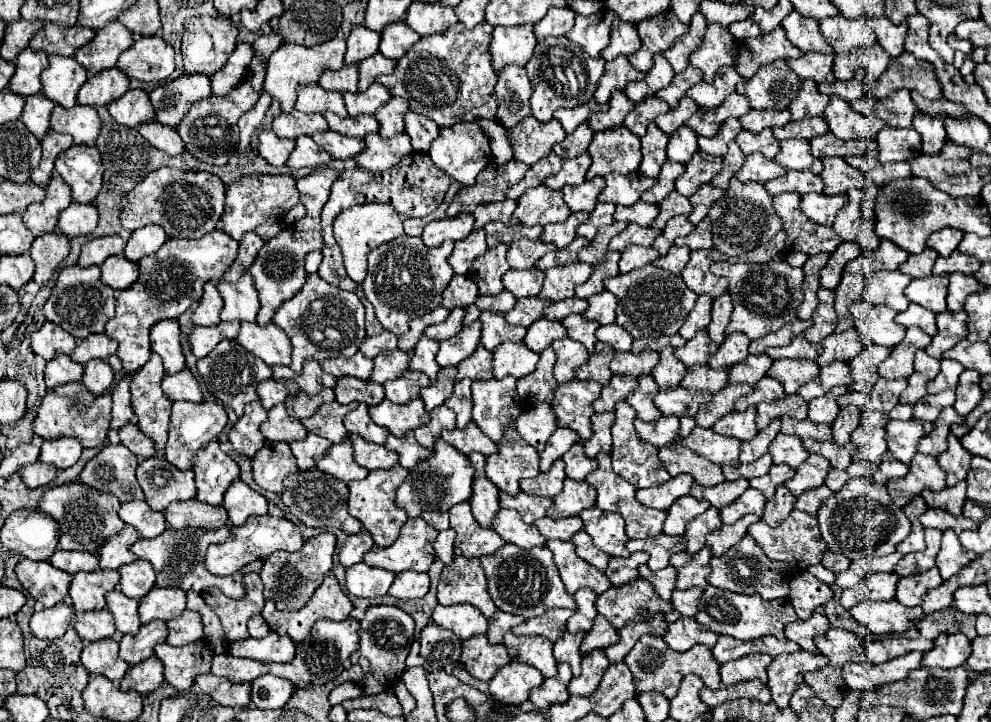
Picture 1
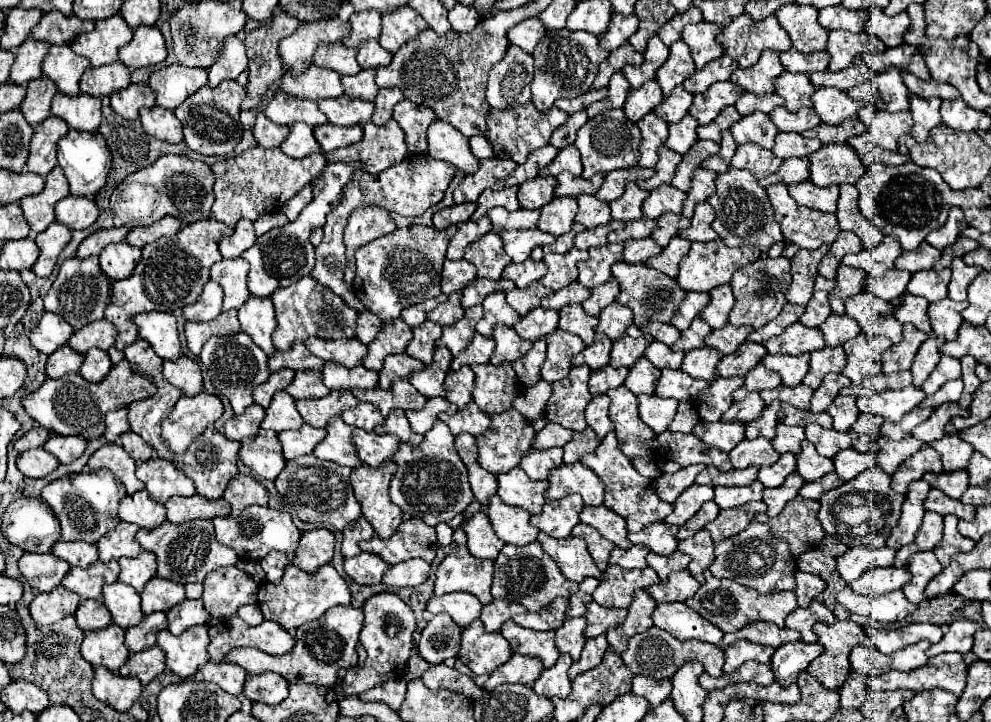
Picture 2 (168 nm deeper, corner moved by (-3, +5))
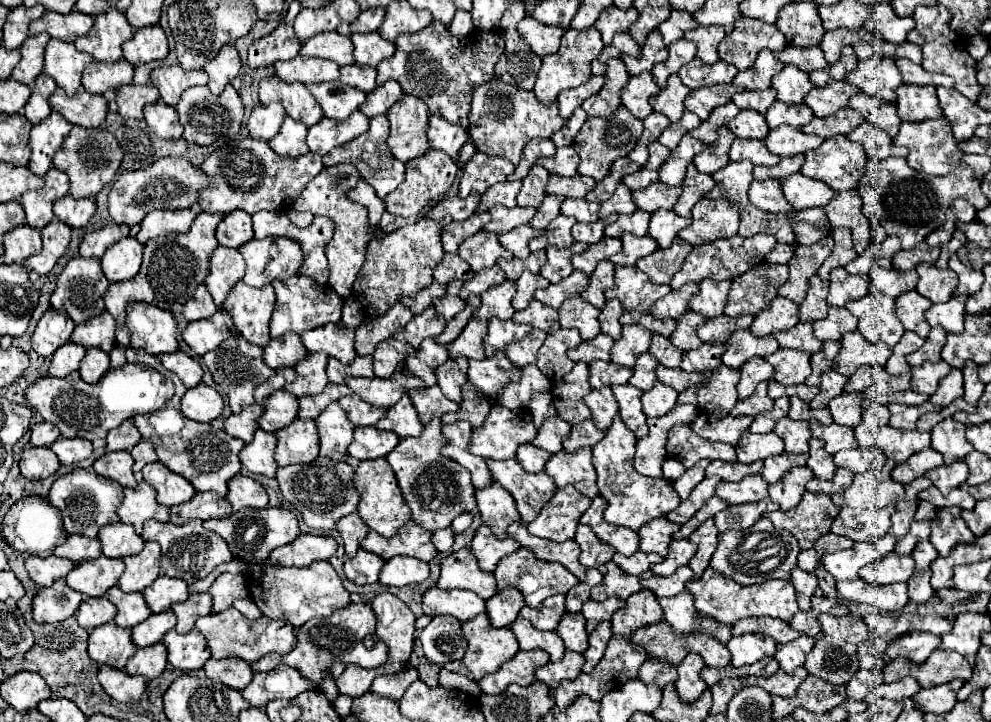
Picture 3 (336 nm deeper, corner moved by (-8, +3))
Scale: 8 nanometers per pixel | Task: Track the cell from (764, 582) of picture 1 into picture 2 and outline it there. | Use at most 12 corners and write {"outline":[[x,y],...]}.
{"outline":[[768,525],[716,541],[714,577],[794,589],[796,559]]}

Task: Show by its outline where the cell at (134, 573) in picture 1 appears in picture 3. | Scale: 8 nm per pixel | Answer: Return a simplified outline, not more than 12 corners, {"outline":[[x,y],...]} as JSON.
{"outline":[[159,543],[125,557],[119,587],[143,591],[159,577]]}

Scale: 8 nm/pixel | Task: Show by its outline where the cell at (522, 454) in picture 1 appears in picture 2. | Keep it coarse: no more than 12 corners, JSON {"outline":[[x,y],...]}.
{"outline":[[516,409],[476,437],[478,463],[508,473],[532,449],[534,429]]}

